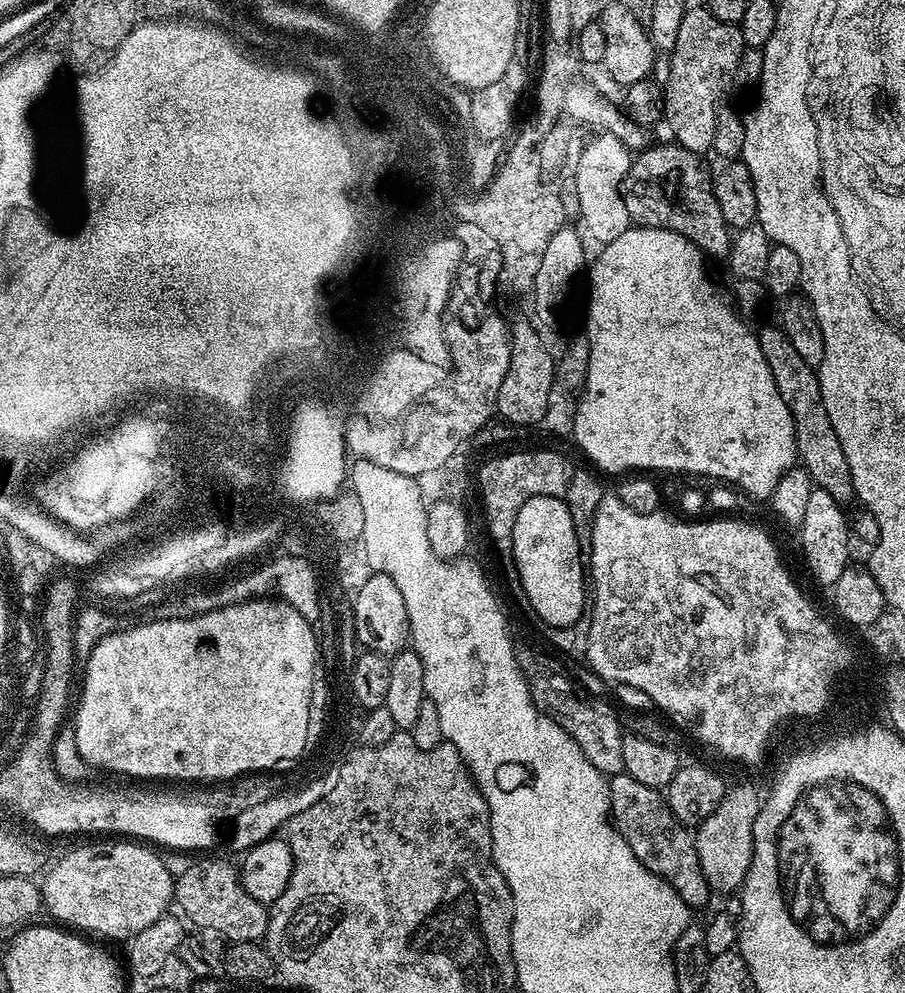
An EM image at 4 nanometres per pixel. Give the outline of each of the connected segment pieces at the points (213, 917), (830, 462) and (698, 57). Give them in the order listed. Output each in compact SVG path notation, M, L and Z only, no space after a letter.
M228 860L194 861L181 876L175 877L174 904L181 908L179 911L189 925L218 930L228 942L260 942L268 935L269 909L246 894L237 865Z
M766 326L757 331L757 340L763 357L770 366L771 377L774 378L775 388L786 403L794 422L795 448L801 467L807 470L815 487L826 490L832 498L842 506L855 499L853 475L850 474L850 464L846 459L842 444L835 433L833 423L826 411L822 399L819 373L806 362L802 361L790 344L783 327Z
M689 7L678 29L678 42L670 54L670 82L662 85L664 97L663 123L672 131L671 139L697 154L712 152L716 108L725 99L724 91L734 84L734 70L745 50L739 27L718 22L707 7Z

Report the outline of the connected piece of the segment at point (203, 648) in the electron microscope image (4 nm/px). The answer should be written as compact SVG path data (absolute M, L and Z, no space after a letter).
M265 598L263 600L247 600L241 604L219 608L210 614L202 614L194 618L186 618L185 620L149 620L142 624L136 624L133 628L124 628L120 632L112 632L97 641L94 650L90 654L90 658L83 665L84 693L80 696L80 705L76 708L76 721L74 721L76 741L78 742L78 750L82 754L82 758L87 760L89 765L96 767L97 764L98 767L109 768L112 772L125 772L128 776L148 776L144 778L167 778L169 781L228 779L228 781L231 781L233 778L243 777L247 770L272 770L272 759L275 756L282 755L283 752L291 752L293 747L300 743L300 738L303 735L304 715L306 715L306 675L310 674L311 667L315 666L318 662L318 656L316 656L316 636L312 633L312 628L313 625L306 618L302 618L302 614L298 614L298 610L294 610L289 604L284 603L283 600Z

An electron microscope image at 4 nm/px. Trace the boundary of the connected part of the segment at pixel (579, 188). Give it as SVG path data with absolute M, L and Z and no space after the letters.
M601 131L585 146L576 160L576 204L580 207L583 231L603 246L622 238L630 227L628 211L624 205L621 188L630 171L634 156L618 138Z

